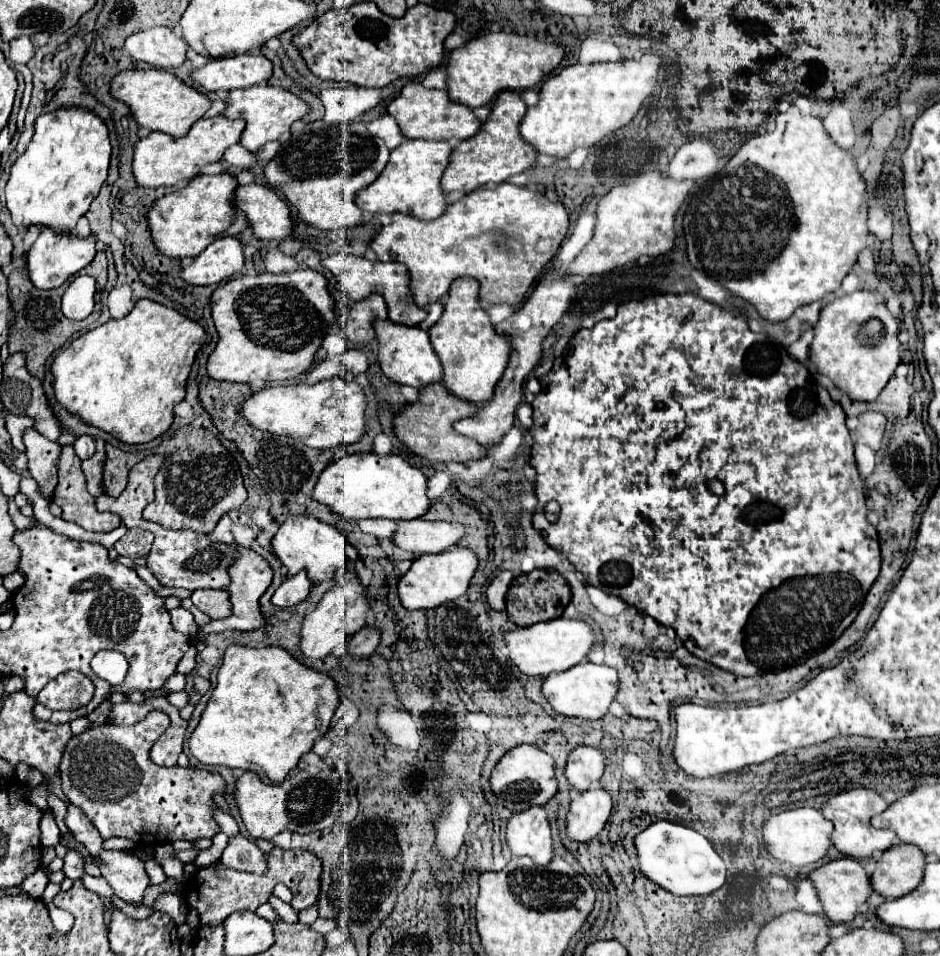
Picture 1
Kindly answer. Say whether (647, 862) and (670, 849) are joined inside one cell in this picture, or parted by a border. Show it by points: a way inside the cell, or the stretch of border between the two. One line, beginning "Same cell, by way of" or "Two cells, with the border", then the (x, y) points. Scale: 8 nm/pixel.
Same cell, by way of (658, 853)

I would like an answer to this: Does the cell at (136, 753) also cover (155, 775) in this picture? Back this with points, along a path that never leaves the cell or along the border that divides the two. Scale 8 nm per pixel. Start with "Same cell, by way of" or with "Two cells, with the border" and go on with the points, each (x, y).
Same cell, by way of (143, 764)

